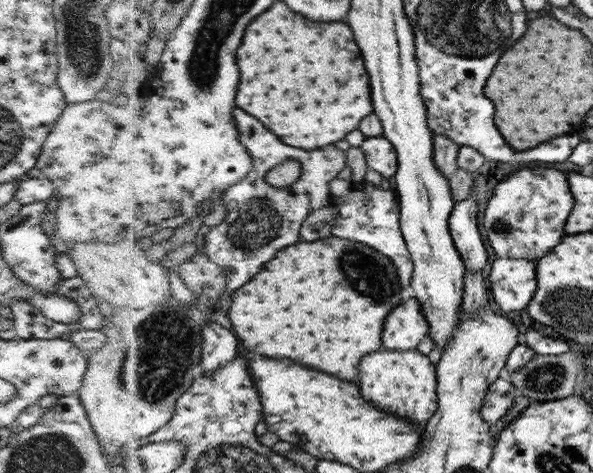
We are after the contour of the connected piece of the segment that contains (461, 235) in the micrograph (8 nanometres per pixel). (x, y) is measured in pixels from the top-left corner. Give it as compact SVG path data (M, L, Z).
M470 195L457 201L449 217L449 230L466 270L481 270L487 264L487 250L477 234L477 202Z

